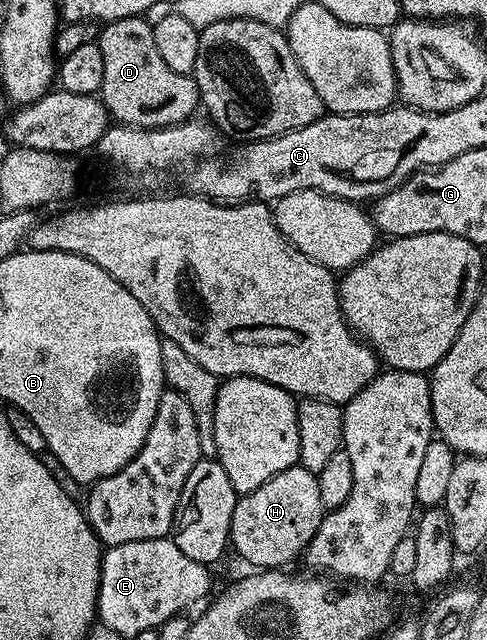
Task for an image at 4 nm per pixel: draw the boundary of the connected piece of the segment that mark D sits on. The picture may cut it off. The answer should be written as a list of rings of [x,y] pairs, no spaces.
[[[128,16],[122,20],[108,21],[100,29],[95,41],[103,54],[103,86],[99,93],[99,99],[105,103],[110,117],[114,121],[128,124],[134,128],[170,128],[176,124],[182,124],[190,119],[193,112],[201,104],[199,86],[192,76],[175,74],[167,62],[155,50],[155,38],[153,37],[153,25],[148,19],[141,16]]]

